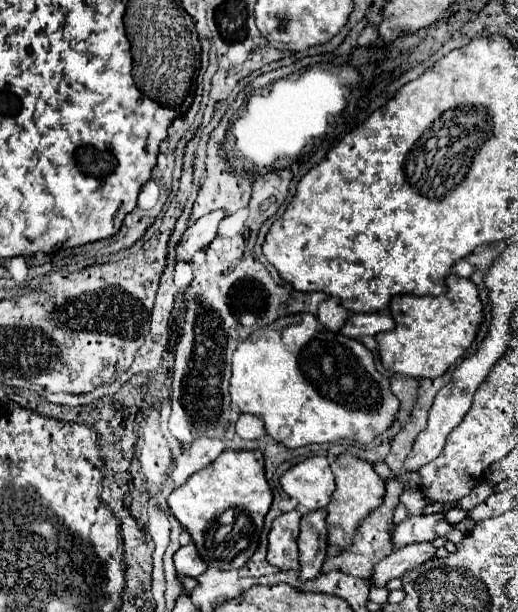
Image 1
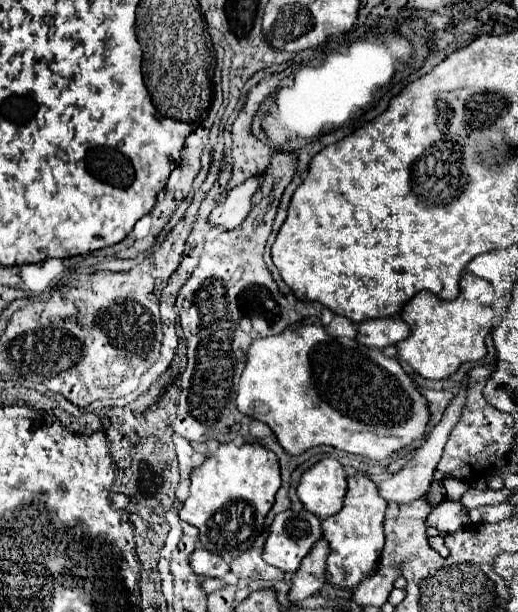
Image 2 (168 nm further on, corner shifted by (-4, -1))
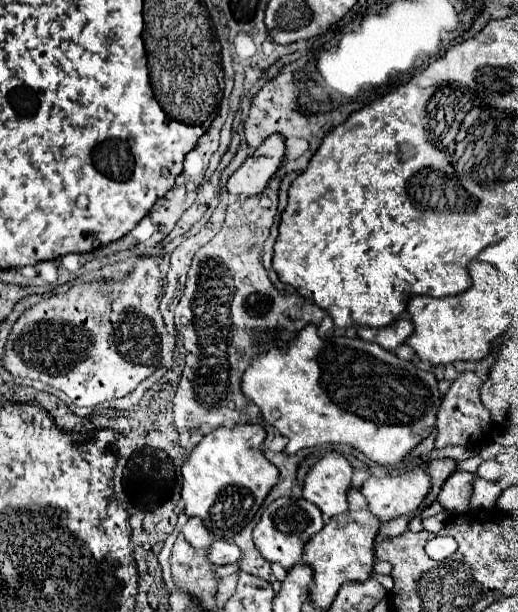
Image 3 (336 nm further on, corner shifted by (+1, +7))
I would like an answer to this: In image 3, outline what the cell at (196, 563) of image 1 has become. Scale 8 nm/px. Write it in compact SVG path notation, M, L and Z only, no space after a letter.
M217 541L211 545L209 549L209 559L215 565L227 565L227 563L235 563L241 557L241 549L235 543L227 543L227 541Z

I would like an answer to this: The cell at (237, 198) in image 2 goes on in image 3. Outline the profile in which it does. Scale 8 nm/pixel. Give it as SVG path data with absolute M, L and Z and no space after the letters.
M271 135L261 143L251 157L231 175L227 191L233 195L257 195L261 193L269 179L279 171L285 155L285 137Z

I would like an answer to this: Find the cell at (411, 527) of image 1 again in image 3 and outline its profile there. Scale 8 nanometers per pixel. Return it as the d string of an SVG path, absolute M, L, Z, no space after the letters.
M455 471L441 487L437 501L449 509L451 513L463 513L467 511L469 497L473 493L473 481L477 479L477 473L469 471Z

